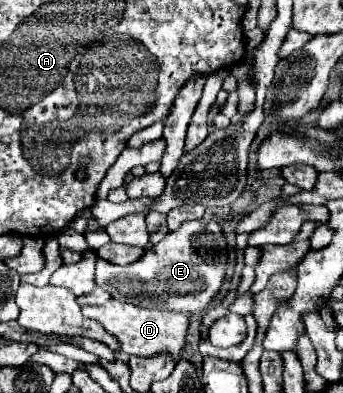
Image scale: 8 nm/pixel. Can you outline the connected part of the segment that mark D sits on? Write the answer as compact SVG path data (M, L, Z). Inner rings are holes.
M110 298L102 306L82 306L82 314L86 318L98 320L106 332L118 338L122 352L132 356L154 356L158 352L172 352L174 360L178 360L178 352L186 344L186 330L188 330L188 316L180 312L164 312L164 310L148 310L140 308L122 300Z

